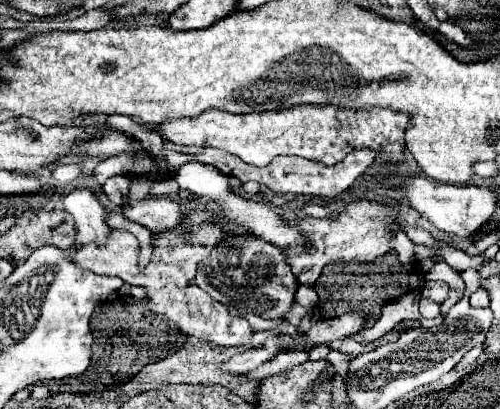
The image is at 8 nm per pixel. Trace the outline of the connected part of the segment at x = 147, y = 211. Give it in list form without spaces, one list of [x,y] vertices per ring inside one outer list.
[[[142,199],[134,203],[124,205],[124,217],[128,217],[134,223],[140,223],[148,229],[158,227],[176,227],[178,219],[186,213],[186,205],[172,199]]]

